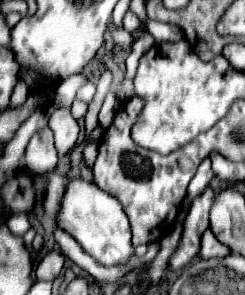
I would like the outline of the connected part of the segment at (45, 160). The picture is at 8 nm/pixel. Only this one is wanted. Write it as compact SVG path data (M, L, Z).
M41 130L37 138L31 138L25 150L23 164L35 174L51 172L57 166L57 150L53 146L53 134L49 130Z

